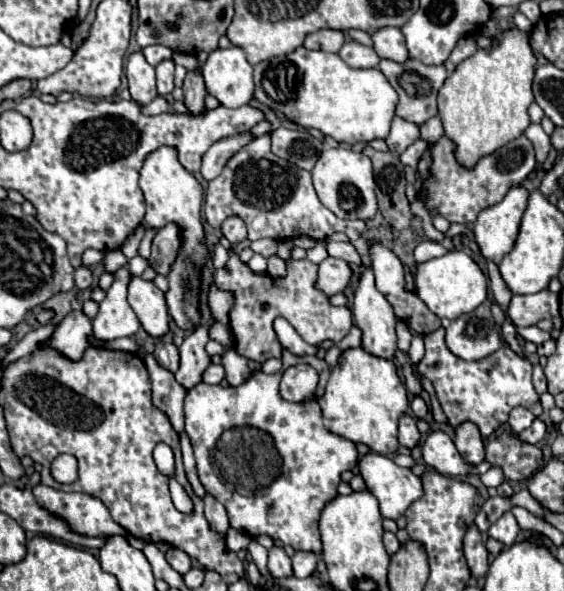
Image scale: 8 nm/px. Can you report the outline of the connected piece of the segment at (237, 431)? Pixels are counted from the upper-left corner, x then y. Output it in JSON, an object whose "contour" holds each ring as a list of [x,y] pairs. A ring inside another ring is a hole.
{"contour":[[[283,349],[281,361],[282,369],[277,375],[253,373],[239,387],[199,383],[193,389],[189,389],[185,397],[185,431],[189,433],[193,443],[199,479],[207,493],[211,493],[225,505],[231,527],[251,537],[269,535],[273,539],[281,539],[285,545],[291,545],[295,551],[311,551],[319,555],[323,549],[319,537],[321,511],[339,495],[337,485],[341,483],[341,473],[351,471],[357,465],[357,449],[351,441],[333,435],[323,427],[321,409],[315,399],[303,403],[289,403],[279,395],[279,381],[283,371],[297,363],[305,363],[317,369],[319,373],[317,397],[321,397],[325,391],[325,383],[331,375],[327,361],[315,355],[297,357],[287,349]]]}

